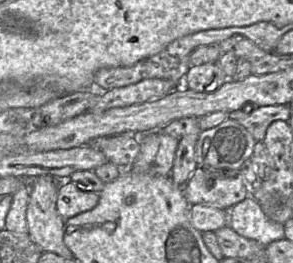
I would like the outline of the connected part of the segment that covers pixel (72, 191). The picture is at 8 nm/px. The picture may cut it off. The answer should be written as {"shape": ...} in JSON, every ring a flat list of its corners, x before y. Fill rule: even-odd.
{"shape":[[70,180,60,181,56,207,64,220,93,209,99,201,99,193,82,191]]}

